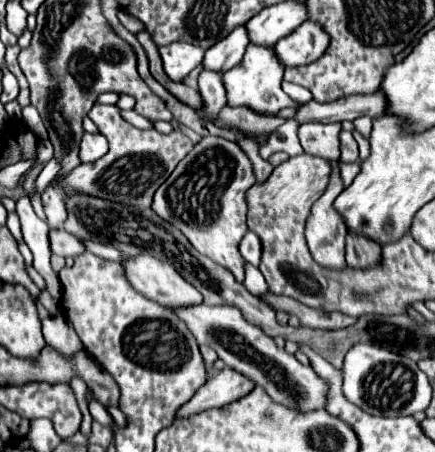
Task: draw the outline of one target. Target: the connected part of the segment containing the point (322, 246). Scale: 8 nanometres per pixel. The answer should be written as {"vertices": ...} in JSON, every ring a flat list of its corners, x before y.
{"vertices":[[331,162,331,164,333,164,331,184,321,196,321,200,313,204,311,216,307,220,305,236,307,236,311,256,315,258,317,264,329,270,343,270,347,268,347,262,345,262,347,228,341,216,333,210,333,200,345,190,345,186,339,178,337,162]]}

